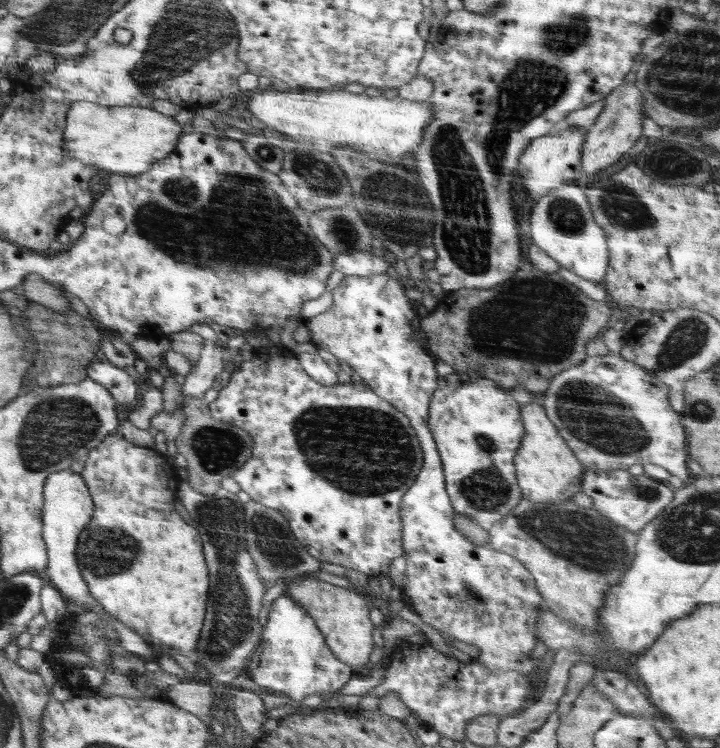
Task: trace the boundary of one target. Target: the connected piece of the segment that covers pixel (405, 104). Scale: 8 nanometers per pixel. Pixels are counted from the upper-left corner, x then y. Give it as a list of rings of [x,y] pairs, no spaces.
[[[311,89],[298,92],[280,90],[257,90],[249,97],[251,116],[266,124],[268,128],[289,135],[298,144],[314,146],[314,149],[332,154],[338,145],[348,146],[370,158],[401,162],[420,143],[426,125],[432,121],[432,102],[414,102],[384,96],[371,97],[365,92],[355,94],[346,90]]]

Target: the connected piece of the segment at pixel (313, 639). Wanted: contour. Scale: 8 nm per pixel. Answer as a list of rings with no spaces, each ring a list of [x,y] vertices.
[[[280,595],[269,607],[268,621],[261,641],[247,666],[250,680],[262,688],[290,695],[296,702],[309,694],[336,693],[352,676],[352,668],[336,658],[326,644],[324,635],[306,609],[290,595]]]

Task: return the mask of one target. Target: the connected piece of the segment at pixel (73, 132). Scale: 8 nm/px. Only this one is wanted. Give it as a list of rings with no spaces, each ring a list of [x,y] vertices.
[[[76,101],[69,109],[58,144],[63,158],[92,163],[110,174],[137,175],[146,172],[153,162],[170,156],[183,134],[173,116],[160,114],[152,108],[107,107],[92,101]]]

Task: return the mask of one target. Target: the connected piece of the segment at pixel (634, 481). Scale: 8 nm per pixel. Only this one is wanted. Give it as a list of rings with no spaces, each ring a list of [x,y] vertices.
[[[584,469],[580,484],[582,492],[592,498],[594,508],[598,512],[610,518],[614,524],[622,526],[628,532],[636,532],[636,534],[670,504],[674,491],[672,486],[666,486],[666,483],[656,482],[645,474],[632,476],[627,470],[595,472]]]

